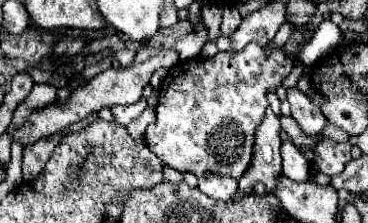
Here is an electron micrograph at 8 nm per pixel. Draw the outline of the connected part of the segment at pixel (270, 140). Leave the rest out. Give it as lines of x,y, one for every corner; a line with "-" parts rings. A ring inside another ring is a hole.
269,108
261,126
255,132
255,154
251,168
239,180
241,192
251,192
257,182
263,182
267,192
275,192
275,184
281,176
281,122

